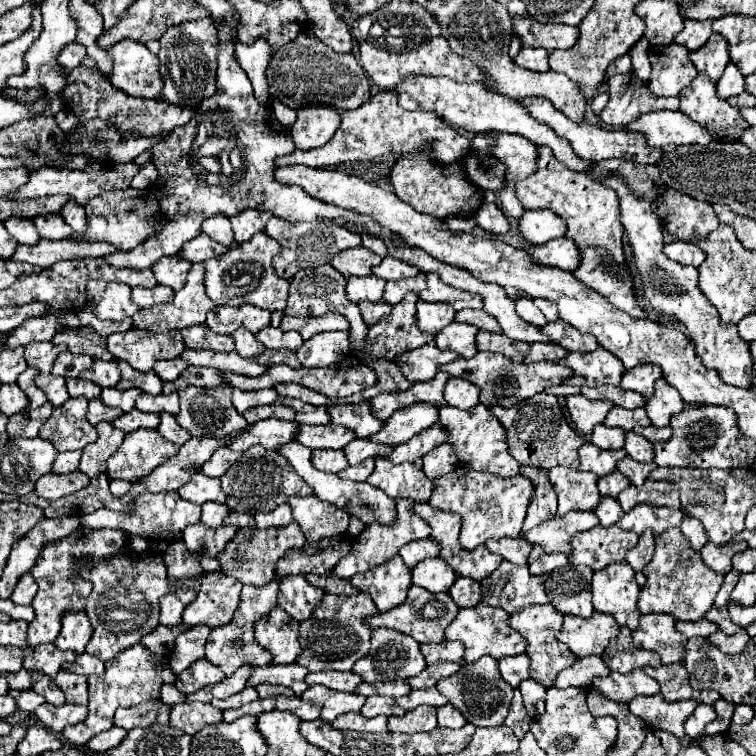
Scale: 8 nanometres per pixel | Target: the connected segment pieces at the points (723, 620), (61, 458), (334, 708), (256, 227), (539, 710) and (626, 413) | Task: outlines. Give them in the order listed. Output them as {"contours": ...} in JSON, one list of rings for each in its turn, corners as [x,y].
{"contours":[[[[714,606],[714,608],[710,608],[710,612],[706,612],[704,618],[710,620],[710,622],[714,622],[714,624],[716,624],[722,632],[726,632],[728,636],[730,636],[730,634],[736,634],[736,632],[740,630],[740,626],[730,620],[730,614],[728,614],[728,608],[726,608],[726,606],[720,606],[720,608]]],[[[72,450],[72,452],[58,454],[58,458],[56,458],[54,466],[52,466],[52,472],[56,472],[56,474],[70,474],[70,472],[78,470],[80,456],[82,456],[82,450]]],[[[310,686],[304,694],[302,700],[310,702],[322,702],[322,720],[332,722],[336,716],[346,714],[346,712],[360,712],[366,696],[360,694],[346,694],[346,692],[334,692],[326,686]]],[[[246,208],[242,212],[238,212],[232,220],[232,228],[234,228],[234,240],[238,244],[250,240],[256,232],[262,232],[266,222],[270,220],[270,212],[256,212],[254,208]]],[[[524,680],[520,684],[520,692],[524,698],[524,706],[528,710],[530,718],[536,718],[540,714],[544,714],[544,702],[546,702],[546,688],[542,688],[542,684],[530,680]]],[[[614,406],[606,420],[604,420],[606,426],[618,426],[622,430],[632,430],[636,424],[640,426],[648,426],[650,424],[650,418],[646,414],[644,408],[634,408],[634,410],[628,410],[628,408],[622,408],[622,406]]]]}

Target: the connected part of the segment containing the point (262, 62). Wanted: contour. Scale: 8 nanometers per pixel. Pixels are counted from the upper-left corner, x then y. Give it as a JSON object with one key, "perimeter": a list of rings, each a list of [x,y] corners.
{"perimeter":[[[264,38],[254,40],[252,44],[242,44],[236,42],[236,52],[234,58],[238,60],[238,64],[242,66],[242,70],[248,74],[252,86],[254,86],[254,94],[258,96],[260,102],[268,102],[268,84],[266,84],[266,66],[272,58],[270,46],[266,44]]]}

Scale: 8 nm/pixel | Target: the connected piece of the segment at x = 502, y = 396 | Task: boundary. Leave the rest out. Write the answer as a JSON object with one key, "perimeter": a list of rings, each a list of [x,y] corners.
{"perimeter":[[[478,352],[472,358],[458,358],[450,364],[446,364],[446,368],[442,368],[444,372],[448,372],[450,376],[458,376],[464,378],[472,384],[476,384],[478,388],[482,388],[482,404],[492,408],[492,406],[504,406],[504,408],[512,408],[518,402],[532,398],[534,394],[550,388],[550,386],[560,386],[562,380],[568,380],[574,372],[570,372],[570,368],[562,366],[562,364],[524,364],[524,362],[512,362],[510,358],[502,356],[502,354],[494,354],[494,352]]]}

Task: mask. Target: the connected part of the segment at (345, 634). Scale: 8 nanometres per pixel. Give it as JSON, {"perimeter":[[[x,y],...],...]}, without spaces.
{"perimeter":[[[356,592],[354,596],[334,596],[324,594],[318,608],[312,610],[310,618],[300,622],[298,642],[302,646],[302,654],[298,656],[298,664],[308,668],[310,672],[318,670],[352,670],[354,662],[364,658],[370,650],[370,626],[366,618],[376,616],[378,608],[366,596],[366,592]]]}

